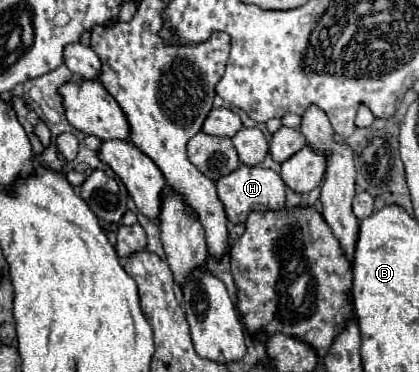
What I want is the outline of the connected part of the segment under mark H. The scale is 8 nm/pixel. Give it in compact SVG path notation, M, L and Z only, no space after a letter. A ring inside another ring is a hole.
M240 165L236 171L232 171L226 177L218 179L218 197L224 203L226 215L230 223L242 223L252 211L268 211L268 209L280 209L284 205L284 195L286 195L286 185L282 177L264 167L256 165Z

